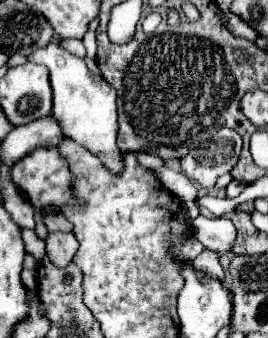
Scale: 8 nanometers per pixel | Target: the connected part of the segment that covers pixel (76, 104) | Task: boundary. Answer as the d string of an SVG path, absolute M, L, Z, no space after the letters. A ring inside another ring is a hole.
M52 36L52 40L34 54L28 56L28 61L44 64L50 70L50 84L54 90L54 108L52 114L60 122L64 136L84 144L90 152L100 156L100 160L112 170L122 170L122 158L120 150L116 146L116 90L106 84L106 81L99 74L88 70L84 58L74 56L62 46L62 36Z

